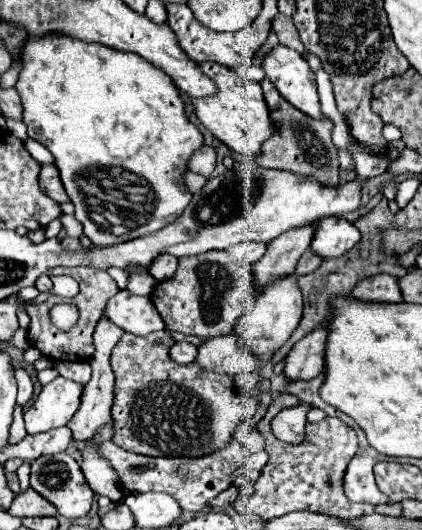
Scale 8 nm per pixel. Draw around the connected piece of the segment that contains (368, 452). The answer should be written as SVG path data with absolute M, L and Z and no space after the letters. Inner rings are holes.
M357 429L357 437L359 437L359 451L345 471L345 495L351 501L363 501L371 505L387 503L385 495L379 491L373 477L373 465L377 461L383 461L385 457L373 447L369 447L365 433L361 429Z

